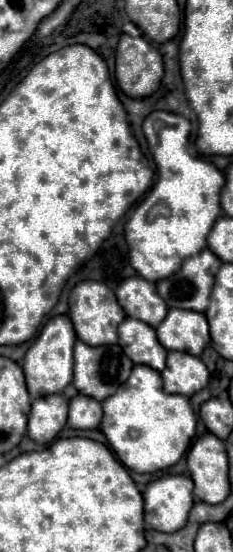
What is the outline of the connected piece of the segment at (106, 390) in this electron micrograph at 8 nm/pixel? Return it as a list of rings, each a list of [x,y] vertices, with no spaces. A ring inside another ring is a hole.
[[[81,341],[75,343],[73,385],[83,395],[105,401],[125,383],[131,369],[133,361],[121,351],[119,345],[89,347]]]

